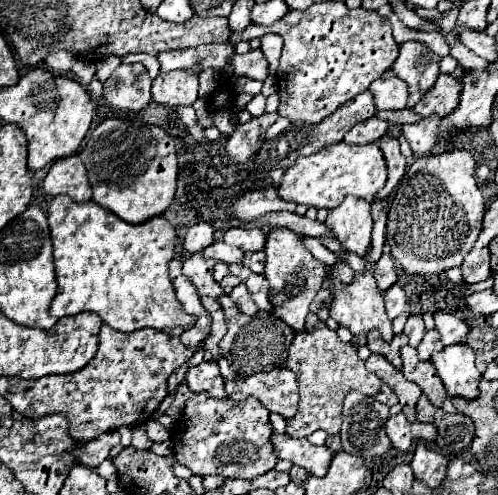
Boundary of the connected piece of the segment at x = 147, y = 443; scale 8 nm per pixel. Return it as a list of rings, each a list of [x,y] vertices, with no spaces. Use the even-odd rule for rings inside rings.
[[[135,427],[133,429],[133,447],[135,449],[149,449],[153,445],[153,441],[147,437],[147,433],[145,433],[145,427]]]

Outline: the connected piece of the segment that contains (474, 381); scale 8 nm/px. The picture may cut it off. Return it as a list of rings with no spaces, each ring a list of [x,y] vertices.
[[[451,345],[431,357],[449,397],[475,399],[479,395],[481,373],[473,373],[475,355],[469,345]]]

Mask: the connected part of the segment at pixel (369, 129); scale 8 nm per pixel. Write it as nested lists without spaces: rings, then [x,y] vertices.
[[[371,117],[369,121],[357,123],[347,135],[345,135],[345,143],[359,143],[359,145],[367,145],[377,141],[381,135],[385,133],[385,121],[379,117]]]

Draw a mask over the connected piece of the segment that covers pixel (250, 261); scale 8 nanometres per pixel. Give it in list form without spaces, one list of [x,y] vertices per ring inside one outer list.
[[[257,251],[257,253],[245,253],[243,261],[241,261],[245,267],[249,267],[253,273],[263,273],[265,269],[265,253],[263,251]]]

